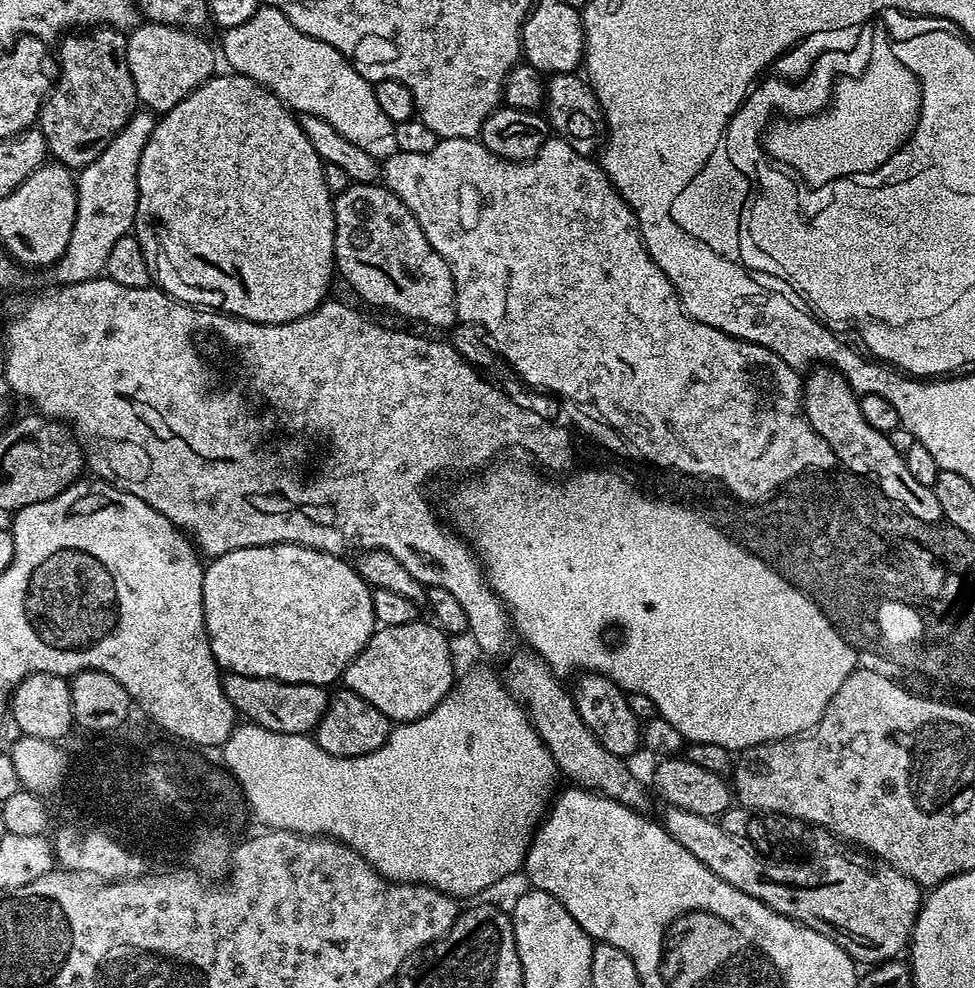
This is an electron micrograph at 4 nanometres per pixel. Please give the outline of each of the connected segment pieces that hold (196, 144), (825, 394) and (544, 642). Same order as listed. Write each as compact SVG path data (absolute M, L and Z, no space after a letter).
M213 74L205 84L198 86L198 90L194 90L189 96L182 98L182 102L178 102L178 106L174 106L157 119L154 134L150 134L150 138L146 142L146 150L142 150L142 158L138 162L138 174L136 175L138 178L138 206L136 207L134 235L136 241L142 246L142 254L146 258L146 266L152 272L155 287L159 288L161 292L167 292L173 300L209 310L219 310L230 316L239 316L241 320L253 320L255 324L285 324L291 320L308 316L325 303L327 296L324 295L328 292L328 283L332 280L332 272L334 276L334 261L336 259L336 215L332 209L334 196L327 190L326 178L324 177L325 163L314 150L310 138L306 138L300 121L294 115L292 109L283 104L269 88L263 88L258 82L254 82L250 78L235 74L220 75Z
M816 366L812 370L802 380L804 416L810 426L814 426L814 430L822 434L822 438L826 438L830 450L834 450L841 465L849 473L867 478L875 484L882 494L886 494L886 498L896 503L899 511L914 514L914 518L922 518L922 522L929 526L937 523L942 517L942 506L938 506L934 490L916 481L906 467L901 449L896 449L885 433L874 430L874 426L870 426L870 422L862 418L857 393L852 391L844 375L831 366Z
M501 462L493 463L491 466L485 467L479 473L477 480L468 480L456 493L452 496L452 521L451 527L463 539L467 540L468 547L476 554L476 559L480 561L480 567L484 569L484 575L488 581L488 585L492 587L492 593L504 603L505 608L508 609L511 627L525 640L527 647L536 655L548 664L548 667L556 674L562 672L572 672L571 674L583 674L586 672L596 672L599 676L605 676L615 682L619 688L623 688L625 693L641 692L646 694L646 698L650 698L650 702L654 702L658 716L670 722L679 734L684 736L685 741L694 744L713 744L714 746L722 746L729 750L743 750L746 748L753 748L760 744L766 744L770 741L785 740L787 737L804 735L804 733L815 728L821 720L821 714L825 712L826 706L829 705L830 698L838 692L839 686L842 682L855 671L857 667L858 654L846 641L841 638L836 628L830 623L829 619L822 614L820 607L808 596L802 594L797 590L793 584L786 582L780 574L769 572L767 568L763 568L756 559L752 556L747 556L746 550L742 546L729 542L729 540L722 538L721 534L713 531L713 528L708 528L707 524L700 523L699 518L688 514L685 511L679 511L677 508L667 507L665 504L655 504L649 502L648 499L643 499L639 494L634 494L634 490L630 490L630 486L618 481L612 476L602 474L598 470L580 470L577 476L569 475L568 481L565 484L555 484L555 479L545 478L535 467L523 468L520 464L500 464Z

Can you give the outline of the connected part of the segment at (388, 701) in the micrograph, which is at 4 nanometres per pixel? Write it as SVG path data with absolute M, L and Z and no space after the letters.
M423 622L373 632L362 651L348 663L342 677L347 691L366 698L366 702L382 710L388 720L402 724L430 714L430 710L446 698L453 683L452 648L442 629Z

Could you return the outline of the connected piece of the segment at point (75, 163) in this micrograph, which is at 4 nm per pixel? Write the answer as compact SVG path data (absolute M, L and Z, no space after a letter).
M96 26L91 30L76 30L65 35L60 44L60 77L55 77L44 104L40 107L38 127L46 138L48 151L53 161L67 168L85 168L126 126L133 112L137 111L138 101L134 90L134 78L130 78L130 66L126 62L127 35L123 31L107 26Z

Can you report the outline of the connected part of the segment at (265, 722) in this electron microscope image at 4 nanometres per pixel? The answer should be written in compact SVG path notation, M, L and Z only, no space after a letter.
M227 673L223 677L226 698L245 721L274 730L278 734L306 736L315 733L330 695L327 687L318 684L287 684L281 680L263 680L253 676Z

